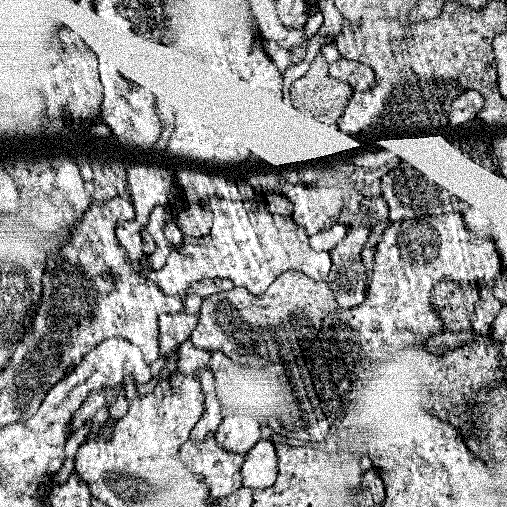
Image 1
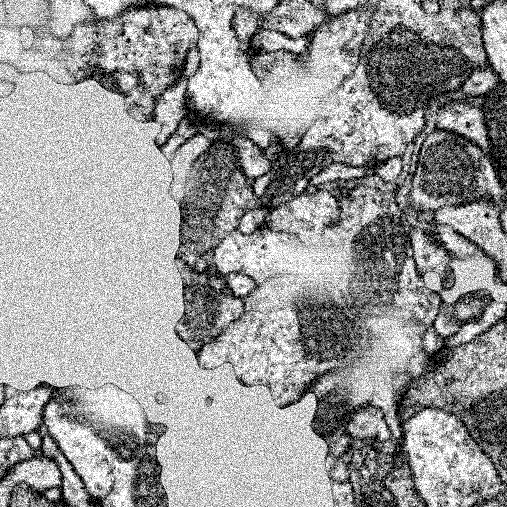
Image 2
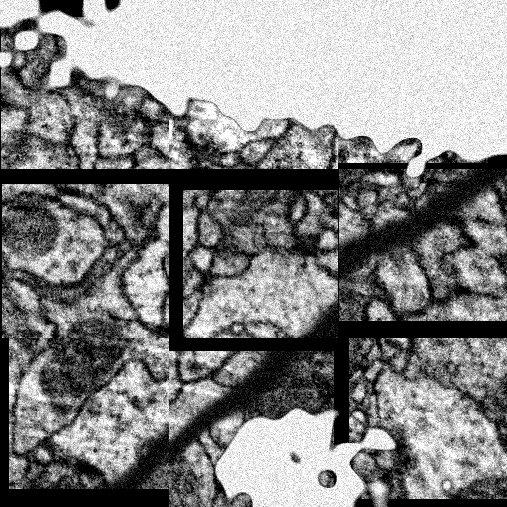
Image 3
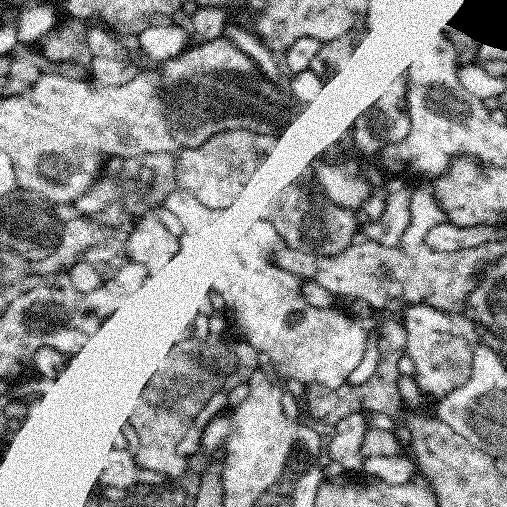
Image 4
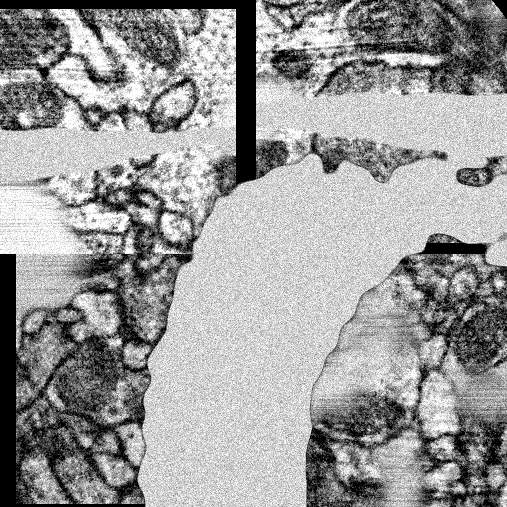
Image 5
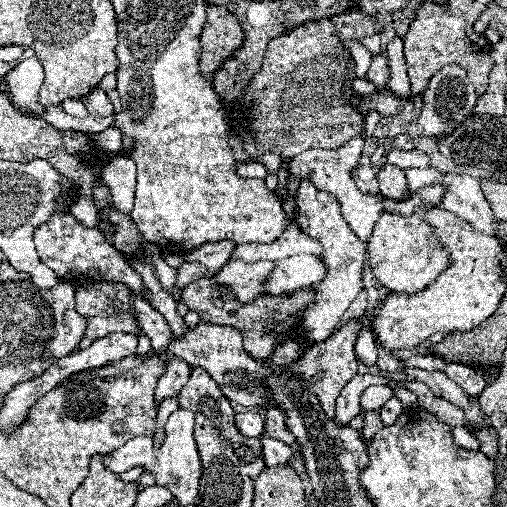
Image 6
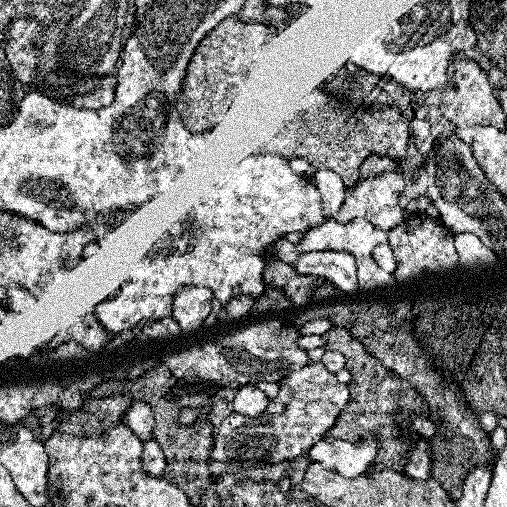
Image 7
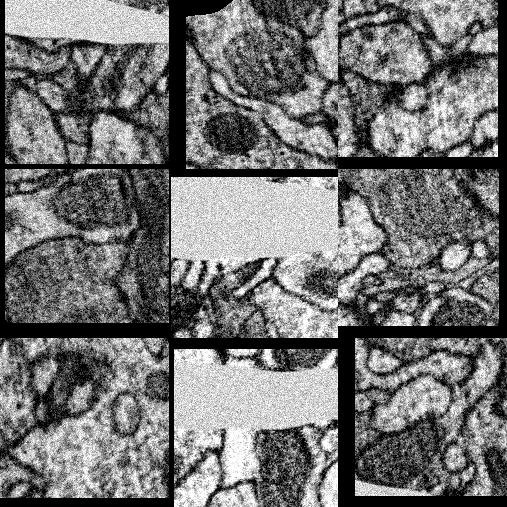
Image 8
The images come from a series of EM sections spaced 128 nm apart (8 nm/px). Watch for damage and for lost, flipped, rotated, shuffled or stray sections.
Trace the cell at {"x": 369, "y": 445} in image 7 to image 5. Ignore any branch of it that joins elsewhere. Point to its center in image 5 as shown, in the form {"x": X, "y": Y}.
{"x": 133, "y": 438}

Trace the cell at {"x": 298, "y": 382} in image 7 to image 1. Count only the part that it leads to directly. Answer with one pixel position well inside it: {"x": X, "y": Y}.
{"x": 221, "y": 472}

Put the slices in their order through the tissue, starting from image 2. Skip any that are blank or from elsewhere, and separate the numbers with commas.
2, 3, 1, 4, 6, 8, 5, 7

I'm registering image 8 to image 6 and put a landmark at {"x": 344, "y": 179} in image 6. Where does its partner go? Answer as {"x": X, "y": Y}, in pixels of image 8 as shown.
{"x": 351, "y": 264}

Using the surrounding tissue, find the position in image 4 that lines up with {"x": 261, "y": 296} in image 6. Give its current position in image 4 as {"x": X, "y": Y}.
{"x": 275, "y": 220}

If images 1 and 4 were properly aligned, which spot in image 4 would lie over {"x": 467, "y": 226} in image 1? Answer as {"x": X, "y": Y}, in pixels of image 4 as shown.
{"x": 1, "y": 166}

